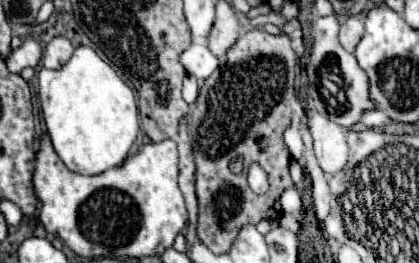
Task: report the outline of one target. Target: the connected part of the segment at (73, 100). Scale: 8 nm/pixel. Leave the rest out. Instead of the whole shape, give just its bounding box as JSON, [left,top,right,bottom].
[38,45,140,175]

